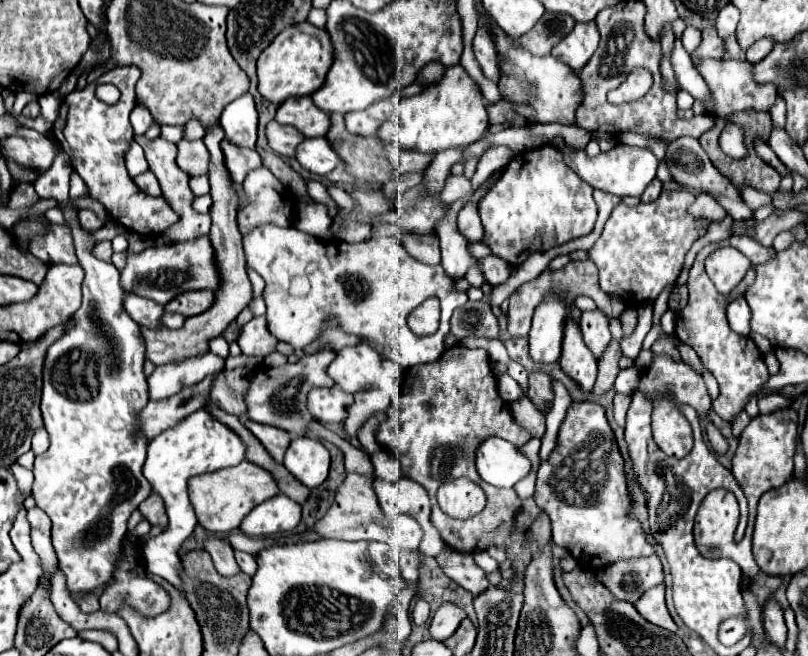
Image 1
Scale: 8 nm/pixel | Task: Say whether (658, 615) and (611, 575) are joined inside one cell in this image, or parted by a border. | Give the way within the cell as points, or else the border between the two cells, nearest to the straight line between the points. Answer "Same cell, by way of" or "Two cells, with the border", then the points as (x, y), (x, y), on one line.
Two cells, with the border (634, 604), (637, 603), (637, 601), (647, 591), (652, 590), (653, 587), (656, 587), (657, 585), (660, 585), (662, 582), (664, 582)

